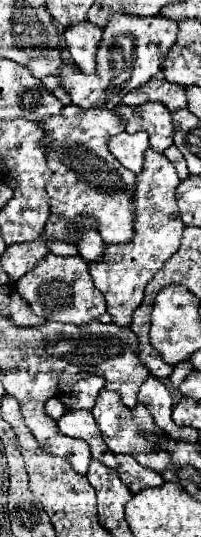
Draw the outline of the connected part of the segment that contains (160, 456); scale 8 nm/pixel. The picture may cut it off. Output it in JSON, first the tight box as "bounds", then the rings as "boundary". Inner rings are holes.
{"bounds":[92,389,170,471],"boundary":[[[102,389],[98,393],[98,399],[96,399],[96,405],[92,409],[92,415],[102,431],[102,437],[104,437],[104,443],[108,445],[110,451],[114,453],[126,453],[126,455],[132,455],[140,465],[144,467],[150,467],[154,471],[162,471],[166,467],[170,467],[170,459],[166,459],[166,453],[164,451],[158,451],[158,447],[154,447],[154,443],[150,443],[146,439],[146,433],[156,433],[156,435],[164,435],[152,421],[152,415],[146,411],[146,407],[142,405],[136,405],[134,409],[128,409],[126,405],[122,405],[120,401],[120,395],[116,391],[106,391]]]}

